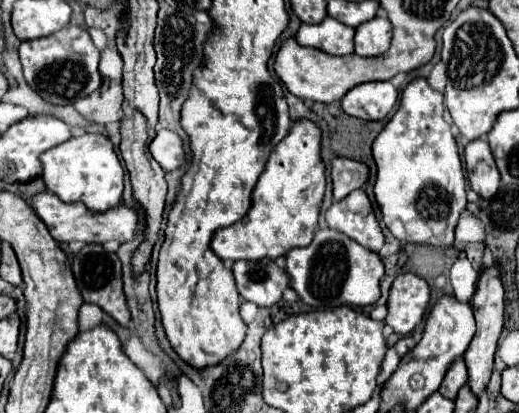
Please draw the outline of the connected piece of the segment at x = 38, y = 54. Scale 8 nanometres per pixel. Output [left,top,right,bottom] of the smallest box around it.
[19,25,101,105]

